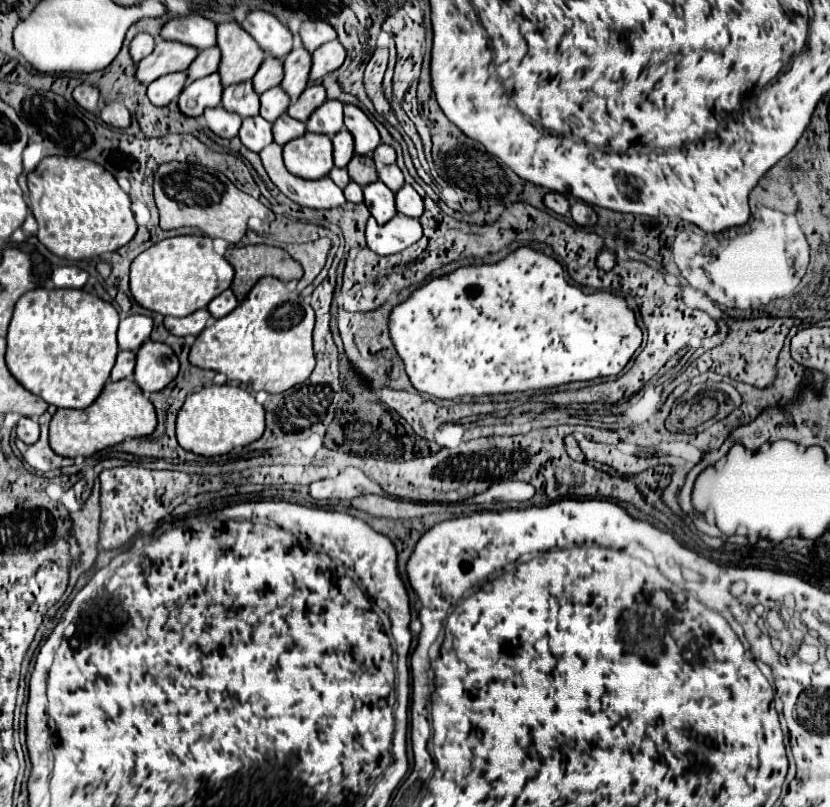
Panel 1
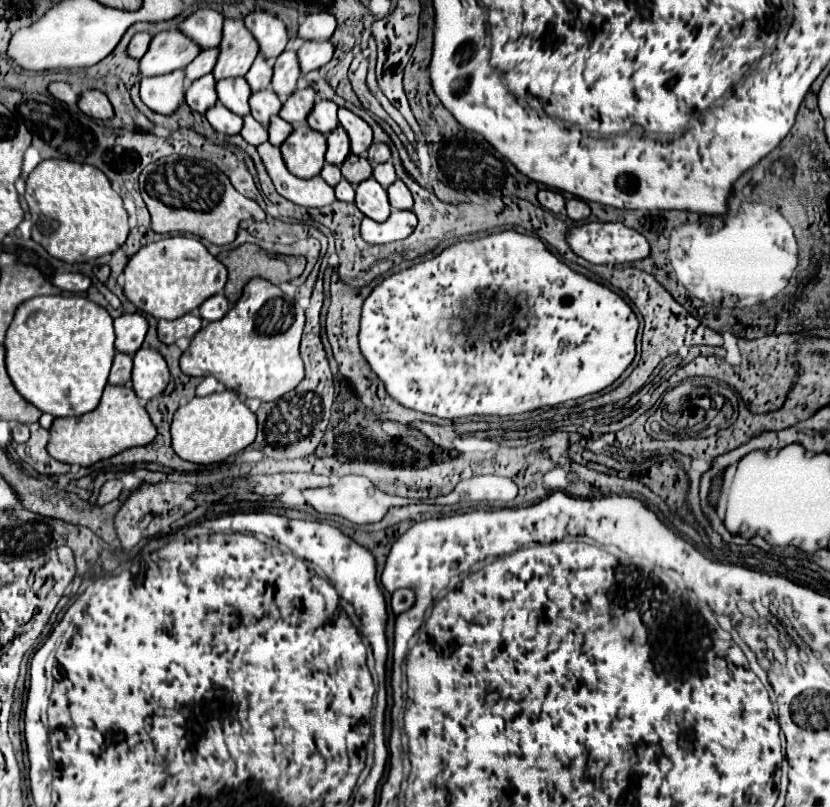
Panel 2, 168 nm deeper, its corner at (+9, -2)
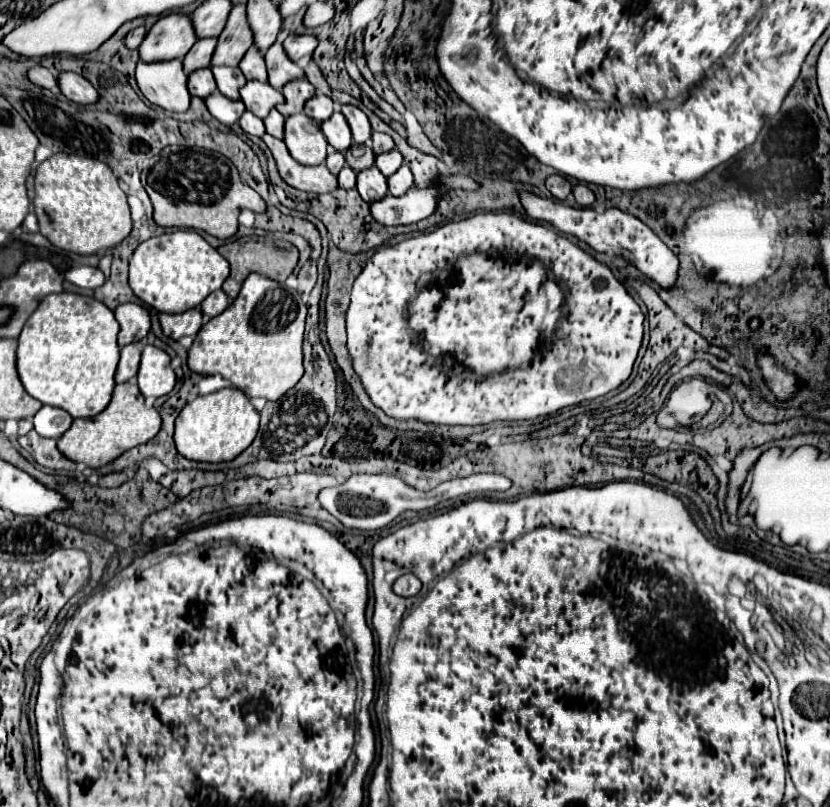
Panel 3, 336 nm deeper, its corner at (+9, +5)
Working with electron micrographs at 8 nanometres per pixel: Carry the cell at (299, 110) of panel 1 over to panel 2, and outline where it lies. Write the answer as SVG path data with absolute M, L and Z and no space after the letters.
M303 88L303 90L295 90L289 100L283 104L279 116L289 122L289 124L301 124L307 120L311 108L315 104L315 90L313 88Z

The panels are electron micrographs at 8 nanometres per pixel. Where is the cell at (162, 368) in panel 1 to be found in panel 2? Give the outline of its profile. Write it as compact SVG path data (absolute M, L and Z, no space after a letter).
M139 348L135 352L135 366L133 366L133 390L139 398L151 400L159 396L169 382L169 368L163 356L153 348Z

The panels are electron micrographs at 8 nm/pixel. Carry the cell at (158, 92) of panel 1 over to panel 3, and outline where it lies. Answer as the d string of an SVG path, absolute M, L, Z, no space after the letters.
M179 59L175 61L161 61L161 63L143 63L139 61L137 71L135 71L137 85L141 93L153 103L163 107L165 111L171 113L185 113L189 109L189 91L187 91L187 73L183 71L183 63Z

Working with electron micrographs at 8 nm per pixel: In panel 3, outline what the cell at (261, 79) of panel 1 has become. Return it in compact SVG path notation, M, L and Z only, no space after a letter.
M255 45L245 53L243 61L239 63L239 69L243 71L243 75L245 75L247 79L267 81L267 67L265 67L265 59L263 59L263 55L259 53L259 49L257 49Z

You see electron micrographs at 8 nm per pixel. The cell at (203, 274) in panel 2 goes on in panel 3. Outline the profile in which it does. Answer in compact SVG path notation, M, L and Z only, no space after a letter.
M177 229L177 231L163 233L159 237L151 237L151 239L143 241L135 249L135 253L129 261L129 287L143 303L151 305L159 313L183 313L187 309L197 307L209 293L213 293L215 289L219 289L223 285L227 275L229 275L227 259L221 257L217 253L217 249L213 249L199 233L189 231L189 229Z

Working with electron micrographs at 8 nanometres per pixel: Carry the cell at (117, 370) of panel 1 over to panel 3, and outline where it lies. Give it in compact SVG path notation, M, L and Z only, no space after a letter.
M125 345L121 349L121 359L117 365L115 383L125 383L125 381L133 379L139 369L139 359L141 359L141 349L135 345Z

